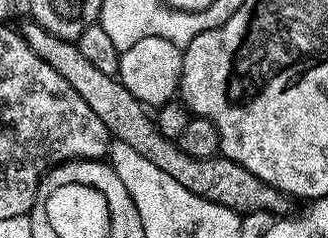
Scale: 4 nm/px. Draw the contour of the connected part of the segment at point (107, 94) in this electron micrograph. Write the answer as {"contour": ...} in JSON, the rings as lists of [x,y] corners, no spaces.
{"contour":[[[33,20],[20,28],[20,33],[33,50],[34,54],[54,68],[60,76],[90,105],[91,109],[108,128],[111,137],[131,145],[136,152],[146,160],[151,161],[156,168],[160,168],[184,186],[194,195],[208,199],[218,206],[228,207],[239,214],[251,214],[256,211],[268,211],[275,216],[287,215],[292,200],[289,195],[264,184],[258,177],[253,176],[240,164],[221,156],[217,158],[196,158],[188,156],[179,148],[177,141],[166,138],[157,128],[153,117],[148,116],[147,107],[138,102],[134,96],[118,81],[117,77],[105,76],[104,72],[97,71],[83,55],[77,43],[56,38],[39,26]]]}

